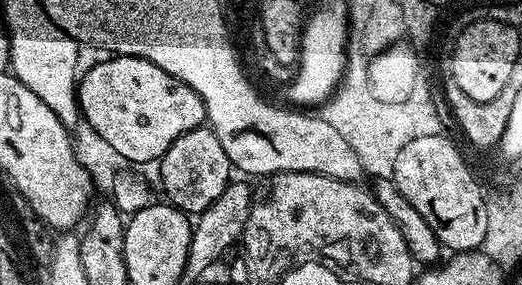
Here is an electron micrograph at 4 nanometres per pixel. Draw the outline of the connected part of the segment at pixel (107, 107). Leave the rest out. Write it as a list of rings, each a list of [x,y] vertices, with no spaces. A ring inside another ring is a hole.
[[[111,55],[97,62],[82,74],[77,85],[77,96],[82,120],[93,131],[97,131],[97,135],[108,141],[118,154],[123,155],[127,163],[134,163],[136,166],[143,165],[146,161],[158,162],[178,137],[200,128],[207,121],[205,103],[197,95],[197,91],[193,91],[193,87],[169,75],[169,71],[161,71],[157,63],[140,57]]]

